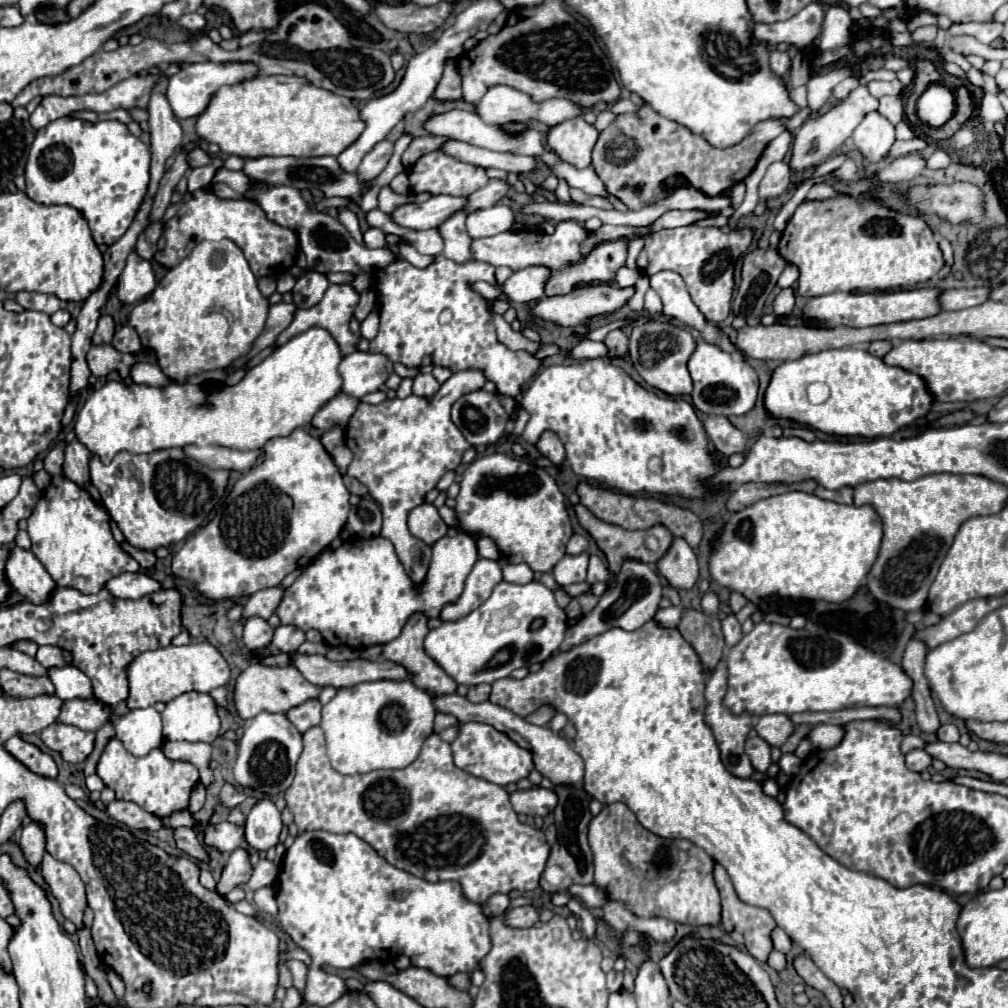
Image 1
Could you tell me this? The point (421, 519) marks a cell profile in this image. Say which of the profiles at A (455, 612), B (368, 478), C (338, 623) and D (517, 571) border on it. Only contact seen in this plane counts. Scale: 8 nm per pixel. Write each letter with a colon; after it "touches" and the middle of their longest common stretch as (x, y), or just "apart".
A: apart
B: touches (409, 529)
C: touches (438, 540)
D: apart

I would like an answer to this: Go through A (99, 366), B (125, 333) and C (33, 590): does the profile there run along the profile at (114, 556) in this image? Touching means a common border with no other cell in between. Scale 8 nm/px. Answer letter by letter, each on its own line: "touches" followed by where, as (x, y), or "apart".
A: apart
B: apart
C: touches (43, 567)

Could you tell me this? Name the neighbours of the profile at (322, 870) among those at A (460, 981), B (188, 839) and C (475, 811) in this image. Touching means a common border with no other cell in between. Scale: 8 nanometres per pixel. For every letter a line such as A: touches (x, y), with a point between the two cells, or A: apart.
A: touches (458, 972)
B: apart
C: touches (393, 864)

